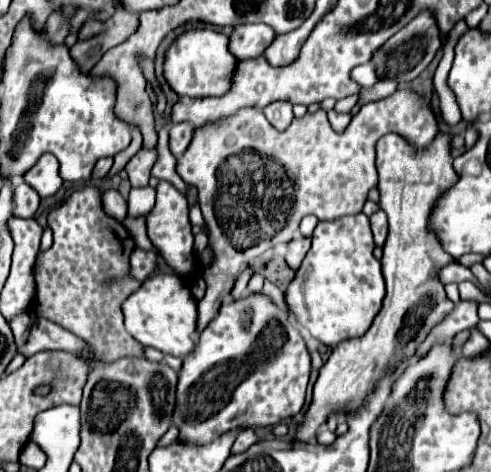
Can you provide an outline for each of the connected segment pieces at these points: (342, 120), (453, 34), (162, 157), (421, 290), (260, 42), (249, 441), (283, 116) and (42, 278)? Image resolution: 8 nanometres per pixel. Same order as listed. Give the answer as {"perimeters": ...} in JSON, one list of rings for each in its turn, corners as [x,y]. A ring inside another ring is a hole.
{"perimeters":[[[[332,109],[332,111],[328,111],[328,119],[330,119],[330,125],[332,125],[332,129],[342,133],[342,131],[346,129],[346,125],[350,123],[350,113],[342,115],[342,113],[336,113],[336,111]]],[[[460,21],[452,31],[450,31],[450,39],[448,43],[444,45],[444,57],[436,69],[436,75],[434,75],[434,89],[438,93],[438,99],[440,99],[440,111],[442,111],[442,117],[448,121],[448,125],[456,125],[462,115],[460,115],[460,109],[458,109],[458,103],[454,99],[454,93],[450,91],[448,87],[448,71],[450,71],[450,65],[452,65],[452,59],[454,59],[454,47],[458,43],[458,37],[466,31],[466,23]]],[[[164,125],[158,131],[158,159],[152,167],[152,177],[156,179],[164,179],[164,181],[170,181],[174,187],[178,187],[184,195],[186,195],[186,183],[180,179],[180,175],[176,175],[176,159],[174,155],[170,153],[169,149],[169,125]]],[[[388,133],[376,143],[376,171],[380,209],[388,215],[388,239],[384,243],[382,271],[386,279],[386,297],[380,313],[374,317],[370,329],[362,337],[344,339],[332,351],[330,359],[320,369],[314,385],[314,399],[298,429],[298,441],[314,441],[316,429],[326,421],[332,409],[348,411],[362,405],[362,399],[372,391],[374,383],[390,371],[398,359],[404,359],[420,343],[422,335],[454,309],[446,297],[444,285],[438,281],[438,269],[454,261],[442,251],[436,235],[428,231],[428,215],[434,201],[456,183],[458,175],[452,169],[452,135],[440,133],[428,147],[418,151],[398,133]],[[398,253],[398,255],[396,255]],[[400,257],[400,263],[396,263]]],[[[242,23],[236,25],[228,37],[230,43],[230,53],[242,61],[242,59],[252,59],[262,55],[262,51],[266,49],[266,43],[270,43],[270,39],[274,39],[274,31],[270,31],[270,27],[266,27],[264,23]]],[[[240,431],[238,437],[236,437],[236,441],[234,441],[234,445],[232,445],[232,455],[244,453],[244,451],[246,451],[250,445],[254,445],[254,443],[256,443],[254,431]]],[[[276,101],[276,103],[270,103],[264,107],[264,115],[266,119],[272,123],[274,129],[278,131],[284,131],[292,119],[294,119],[294,113],[292,113],[292,103],[288,101]]],[[[84,187],[72,193],[64,205],[56,207],[48,215],[48,225],[54,231],[54,243],[36,259],[34,277],[38,287],[38,313],[44,319],[50,319],[52,323],[58,323],[70,333],[82,337],[88,345],[92,345],[94,355],[104,361],[114,361],[126,355],[142,357],[142,345],[128,335],[122,319],[122,301],[140,287],[140,281],[130,275],[130,253],[134,251],[134,239],[122,223],[102,211],[102,193],[102,189]]]]}

